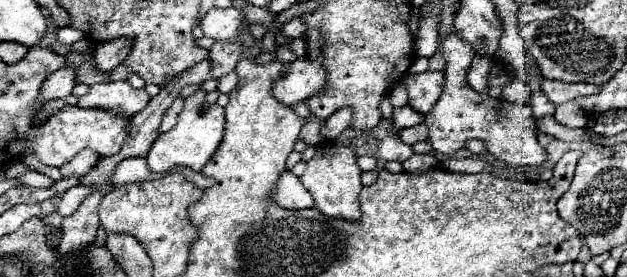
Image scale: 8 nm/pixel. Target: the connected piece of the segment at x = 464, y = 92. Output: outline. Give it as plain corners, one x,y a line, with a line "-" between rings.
451,29
441,39
439,51
447,55
445,85
433,111
425,116
424,121
429,127
429,143
433,145
433,149
441,155
453,155
455,151
463,149
469,139
479,139
487,145
491,155
512,167
539,167
541,163
545,163
547,151
539,145
533,123
527,117
531,115
531,107
503,103
501,99
493,99
487,93
477,93
467,85
467,71
475,57
475,51
461,39
455,29

